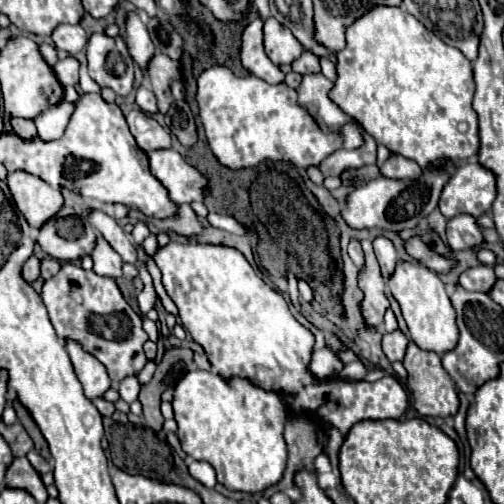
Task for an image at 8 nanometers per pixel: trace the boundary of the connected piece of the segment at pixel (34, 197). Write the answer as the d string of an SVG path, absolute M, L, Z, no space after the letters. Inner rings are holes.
M13 171L7 175L7 185L17 209L33 229L39 229L63 205L61 191L31 173Z

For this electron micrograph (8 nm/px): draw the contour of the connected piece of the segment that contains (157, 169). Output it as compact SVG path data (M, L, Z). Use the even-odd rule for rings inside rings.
M157 149L149 151L149 169L161 181L161 185L169 191L169 199L173 203L191 203L201 201L205 195L205 177L191 165L175 149Z

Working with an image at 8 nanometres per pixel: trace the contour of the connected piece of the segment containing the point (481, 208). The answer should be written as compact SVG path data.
M467 163L455 169L439 199L439 211L443 217L455 215L483 215L495 201L495 177L477 163Z

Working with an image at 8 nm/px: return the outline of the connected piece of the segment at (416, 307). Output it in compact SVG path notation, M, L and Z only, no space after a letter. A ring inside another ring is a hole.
M399 261L393 275L387 281L387 287L401 307L401 313L403 313L403 319L409 327L411 339L421 349L445 353L455 347L457 337L459 337L459 331L455 325L455 313L453 313L451 301L445 293L445 287L443 287L441 279L437 277L437 273L433 273L431 269L427 269L419 263Z

